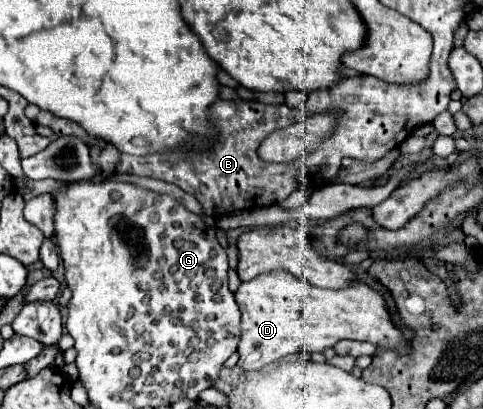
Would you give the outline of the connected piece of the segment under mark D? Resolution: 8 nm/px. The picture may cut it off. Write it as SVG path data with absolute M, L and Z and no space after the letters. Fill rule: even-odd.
M262 274L242 282L234 292L242 312L242 340L238 344L238 366L244 370L260 370L266 364L294 352L322 352L338 340L364 340L396 352L408 350L408 340L390 322L386 302L364 282L350 282L340 290L324 290L294 278L292 274Z

